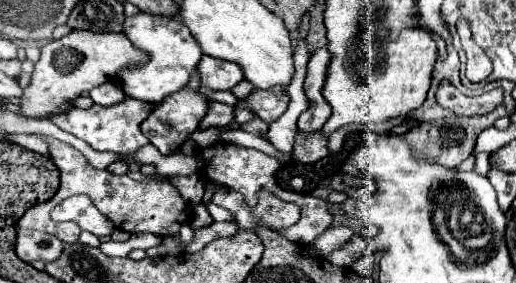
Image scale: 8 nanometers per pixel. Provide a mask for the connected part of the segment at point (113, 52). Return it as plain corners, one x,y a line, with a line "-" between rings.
72,30
60,40
52,40
42,46
40,60
32,72
32,84
20,98
22,114
26,118
46,118
48,112
64,112
70,108
70,100
78,98
82,92
90,92
92,88
106,84
112,76
124,72
126,68
144,66
144,62
148,62
148,54
132,46
126,34

